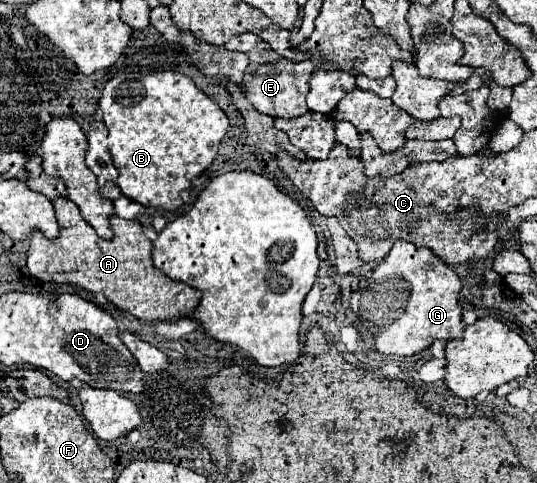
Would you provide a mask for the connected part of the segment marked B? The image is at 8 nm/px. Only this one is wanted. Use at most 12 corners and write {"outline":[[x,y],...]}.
{"outline":[[178,71],[100,97],[122,195],[174,211],[226,113]]}

